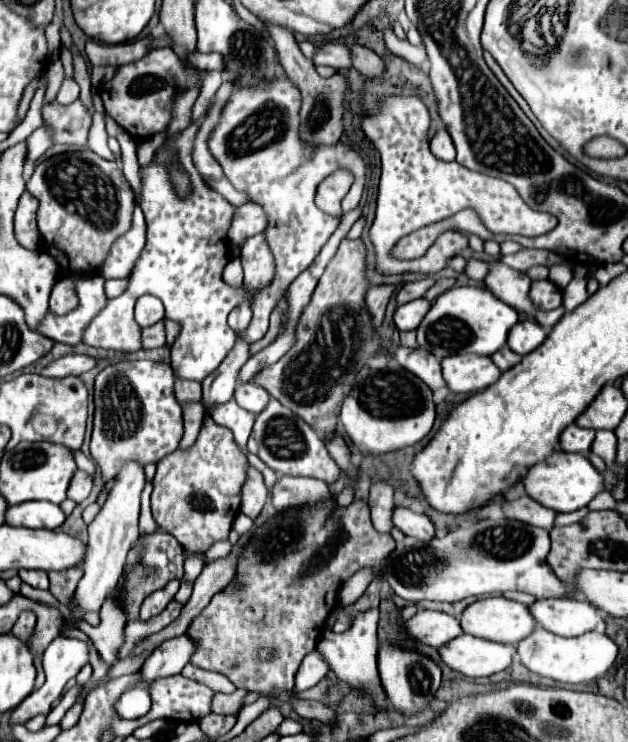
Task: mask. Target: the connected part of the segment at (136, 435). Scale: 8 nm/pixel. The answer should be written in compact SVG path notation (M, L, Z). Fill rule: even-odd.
M152 360L118 362L106 366L94 380L94 428L90 454L100 466L104 484L126 462L156 464L178 448L182 438L182 408L174 398L174 372L168 364Z

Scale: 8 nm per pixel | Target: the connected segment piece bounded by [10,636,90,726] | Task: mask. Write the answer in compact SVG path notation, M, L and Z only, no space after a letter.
M58 636L52 640L52 644L46 648L44 652L44 660L42 660L42 666L44 666L44 672L46 672L46 682L42 688L34 690L14 712L12 712L12 718L10 718L10 726L14 724L24 724L26 720L30 720L32 716L38 716L38 714L48 714L50 708L52 708L52 702L56 698L62 696L62 690L66 686L66 682L70 678L74 678L82 666L86 666L90 660L90 654L88 654L88 644L84 640L78 640L78 638L64 638L64 636Z

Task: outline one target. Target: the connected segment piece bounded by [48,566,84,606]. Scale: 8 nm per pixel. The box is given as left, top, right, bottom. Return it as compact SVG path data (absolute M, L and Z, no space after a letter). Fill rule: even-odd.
M80 566L76 568L68 568L62 572L50 572L50 592L52 596L60 602L60 604L68 604L70 598L74 596L74 590L78 586L78 580L82 578L84 570Z

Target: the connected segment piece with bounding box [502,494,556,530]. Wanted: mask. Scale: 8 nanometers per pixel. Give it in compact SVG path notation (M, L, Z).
M526 494L522 498L518 498L518 500L504 502L502 512L504 512L506 518L520 520L520 522L540 526L540 528L546 528L546 530L550 530L554 526L554 516L556 516L554 510L544 508L542 504L538 504L536 500L532 500Z

